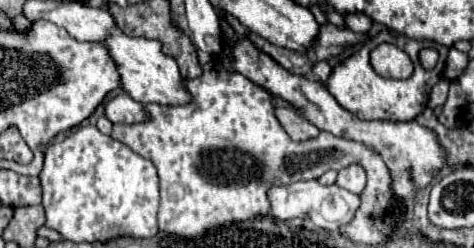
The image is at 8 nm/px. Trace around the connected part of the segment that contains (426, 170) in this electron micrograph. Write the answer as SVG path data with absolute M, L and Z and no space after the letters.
M240 38L238 44L234 46L234 50L224 48L220 58L222 58L226 68L232 68L232 72L240 72L240 74L248 76L254 84L268 90L270 94L292 102L294 108L302 116L306 116L314 126L318 126L320 130L332 132L336 136L346 136L346 138L356 140L356 142L364 142L370 148L374 148L376 152L380 152L384 156L384 162L388 164L388 168L392 172L394 194L400 198L416 198L416 192L422 186L430 184L430 180L440 172L440 168L446 162L446 152L442 150L438 136L432 128L420 126L416 120L410 120L410 122L390 122L390 120L366 122L366 120L360 120L352 112L344 110L322 84L312 82L304 76L294 76L294 74L286 72L270 56L256 50L246 38Z

